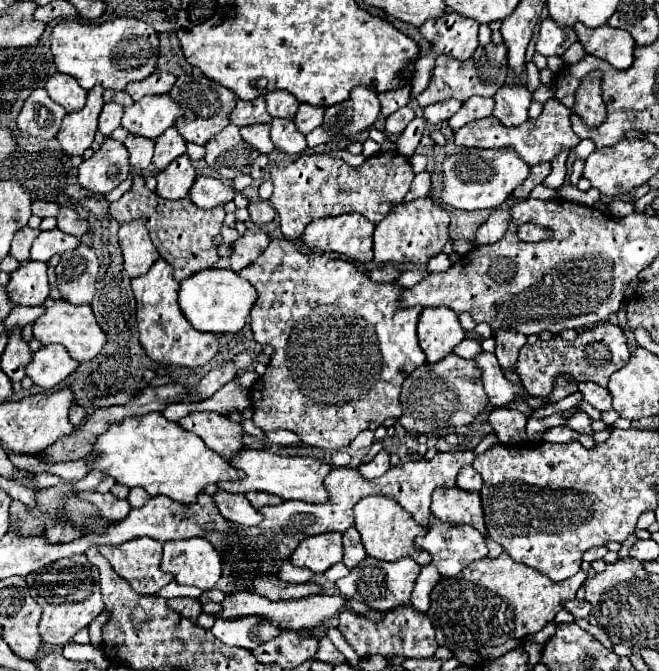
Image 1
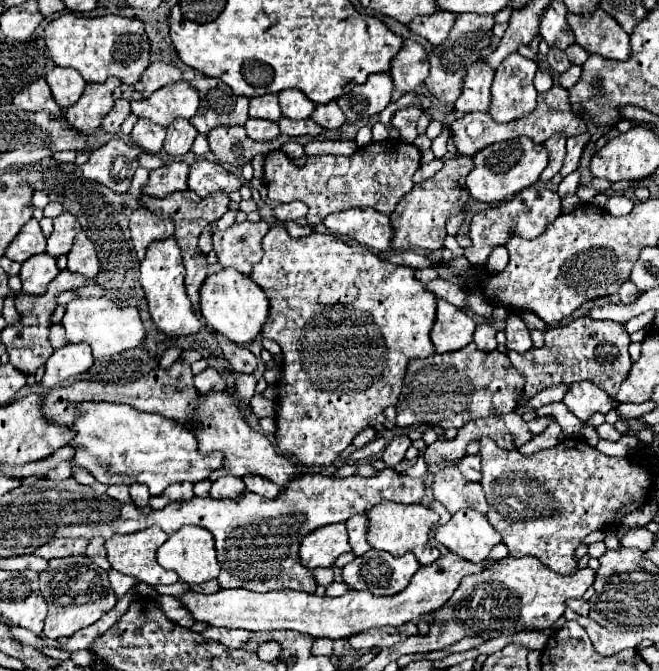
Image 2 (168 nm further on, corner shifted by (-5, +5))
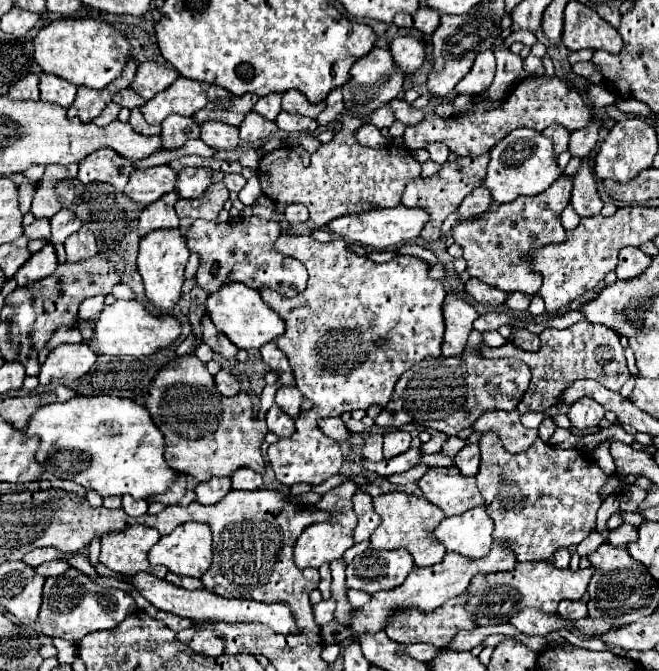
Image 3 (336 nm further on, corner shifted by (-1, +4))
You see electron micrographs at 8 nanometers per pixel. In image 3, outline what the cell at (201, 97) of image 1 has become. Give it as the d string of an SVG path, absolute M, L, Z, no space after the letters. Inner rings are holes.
M211 84L207 88L207 106L199 110L193 120L197 124L203 124L205 120L219 120L231 126L239 126L245 118L247 112L251 112L253 104L257 102L255 94L243 94L243 96L233 96L231 92Z

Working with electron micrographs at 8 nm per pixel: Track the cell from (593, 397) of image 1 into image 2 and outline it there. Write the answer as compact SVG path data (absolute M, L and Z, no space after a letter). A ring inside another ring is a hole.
M581 381L569 387L563 403L571 409L571 413L579 419L579 421L587 421L593 413L601 413L607 415L613 407L609 401L609 395L599 389L597 385L593 385L591 381Z

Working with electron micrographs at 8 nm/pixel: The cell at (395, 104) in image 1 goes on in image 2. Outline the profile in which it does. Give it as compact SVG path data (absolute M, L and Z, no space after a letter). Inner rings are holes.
M411 39L403 41L403 49L399 49L389 69L395 89L403 93L417 91L423 85L427 73L429 73L429 61L425 49L417 41Z

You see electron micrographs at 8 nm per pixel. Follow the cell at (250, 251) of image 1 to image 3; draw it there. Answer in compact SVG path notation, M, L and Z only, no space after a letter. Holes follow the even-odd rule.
M237 218L225 224L199 220L193 222L187 232L187 246L191 252L201 256L201 264L197 270L197 284L207 292L219 290L219 286L227 282L243 282L251 288L269 286L277 290L281 296L295 296L307 284L307 270L301 262L279 254L273 248L275 238L281 234L281 226L275 220L261 218Z

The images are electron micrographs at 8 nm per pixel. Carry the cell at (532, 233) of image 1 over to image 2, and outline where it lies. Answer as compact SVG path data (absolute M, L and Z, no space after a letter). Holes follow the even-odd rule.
M526 188L513 199L499 203L497 207L483 209L473 215L471 227L469 227L469 239L471 245L463 251L463 255L471 261L471 265L487 265L487 259L497 245L507 245L511 235L523 237L523 239L535 239L547 225L562 213L561 198L557 192L540 188Z

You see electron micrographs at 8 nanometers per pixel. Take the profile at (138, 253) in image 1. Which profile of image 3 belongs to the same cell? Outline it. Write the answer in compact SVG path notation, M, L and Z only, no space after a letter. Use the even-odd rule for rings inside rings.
M169 192L163 198L159 198L155 204L149 204L143 208L143 212L139 216L139 236L141 238L159 228L177 228L179 226L179 218L173 208L177 198L179 198L177 192Z

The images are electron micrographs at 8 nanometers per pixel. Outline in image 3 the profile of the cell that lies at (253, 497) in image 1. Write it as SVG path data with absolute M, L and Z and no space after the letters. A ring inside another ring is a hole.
M239 468L231 476L231 482L233 482L233 488L237 490L259 490L263 486L263 476L259 476L249 468Z

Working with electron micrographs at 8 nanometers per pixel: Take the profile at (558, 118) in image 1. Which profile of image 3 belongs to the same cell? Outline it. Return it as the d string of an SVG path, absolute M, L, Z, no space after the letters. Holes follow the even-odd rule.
M537 76L537 78L525 78L519 82L519 86L511 92L511 98L503 102L503 106L497 106L495 110L483 110L483 106L475 104L469 112L463 116L451 116L451 118L439 118L435 112L427 112L423 122L417 126L407 126L403 140L409 150L425 148L433 142L443 142L451 152L457 156L479 156L485 154L495 142L503 136L507 136L515 128L531 128L537 132L543 132L551 124L561 124L569 132L581 130L583 126L589 126L593 120L593 112L585 104L583 96L567 84L561 76Z

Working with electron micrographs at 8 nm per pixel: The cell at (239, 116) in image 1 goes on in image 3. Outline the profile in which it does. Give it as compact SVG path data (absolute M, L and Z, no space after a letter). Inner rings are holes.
M269 94L257 100L257 104L253 106L253 110L261 116L265 116L267 120L275 120L277 114L281 112L281 94Z

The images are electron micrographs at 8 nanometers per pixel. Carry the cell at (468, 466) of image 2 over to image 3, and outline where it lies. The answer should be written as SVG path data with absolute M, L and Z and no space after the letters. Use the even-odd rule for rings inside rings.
M469 444L455 456L455 466L463 476L475 476L479 472L479 446Z

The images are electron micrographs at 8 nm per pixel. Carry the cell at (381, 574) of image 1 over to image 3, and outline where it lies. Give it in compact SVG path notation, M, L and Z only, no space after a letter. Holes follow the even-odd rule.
M371 550L355 556L347 566L347 588L363 590L367 594L379 590L393 590L403 584L407 574L415 568L415 562L407 550Z

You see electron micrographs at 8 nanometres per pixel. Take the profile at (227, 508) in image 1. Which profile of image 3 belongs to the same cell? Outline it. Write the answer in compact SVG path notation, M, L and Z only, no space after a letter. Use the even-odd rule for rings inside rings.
M211 478L211 482L203 482L195 488L197 502L215 504L231 490L231 478Z

